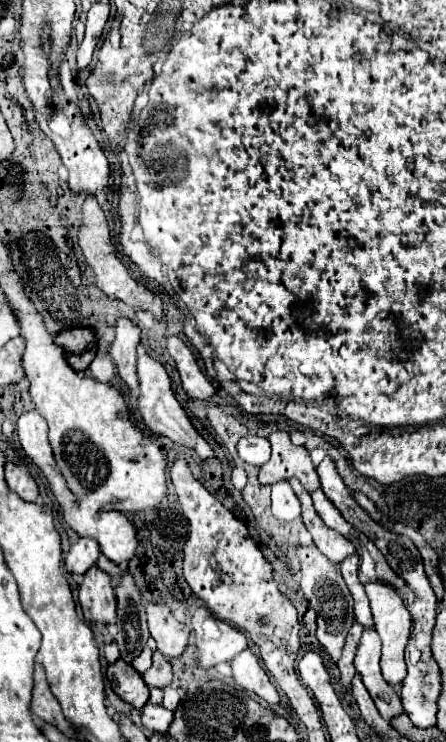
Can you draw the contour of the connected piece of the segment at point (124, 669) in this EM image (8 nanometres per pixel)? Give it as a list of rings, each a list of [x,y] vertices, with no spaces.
[[[123,659],[115,661],[107,667],[107,677],[113,685],[113,691],[133,707],[143,707],[149,699],[149,687],[143,681],[143,677]]]

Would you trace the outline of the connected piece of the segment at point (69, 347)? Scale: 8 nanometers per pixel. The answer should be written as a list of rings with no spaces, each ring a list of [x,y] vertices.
[[[75,327],[75,329],[65,329],[55,337],[55,345],[65,349],[67,357],[73,355],[83,355],[87,349],[95,345],[95,333],[87,327]]]

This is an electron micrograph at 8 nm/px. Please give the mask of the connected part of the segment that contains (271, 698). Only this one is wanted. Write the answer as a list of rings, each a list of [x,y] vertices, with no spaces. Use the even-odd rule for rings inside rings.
[[[249,649],[241,651],[231,659],[231,669],[233,669],[233,679],[239,687],[253,691],[255,695],[259,695],[271,705],[279,703],[279,693],[275,691],[267,673],[259,665],[259,659]]]

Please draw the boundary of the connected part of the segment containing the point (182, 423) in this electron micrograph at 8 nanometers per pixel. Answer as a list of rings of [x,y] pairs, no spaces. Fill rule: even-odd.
[[[137,347],[137,377],[139,377],[139,397],[137,397],[137,405],[139,405],[139,415],[143,419],[143,423],[159,435],[169,437],[171,441],[175,441],[177,445],[195,449],[203,459],[205,457],[213,457],[213,451],[209,447],[209,443],[195,431],[195,427],[191,425],[189,417],[185,415],[185,411],[181,409],[181,405],[177,403],[173,391],[171,391],[171,381],[167,377],[167,371],[161,363],[157,363],[155,359],[151,359],[143,347]]]

